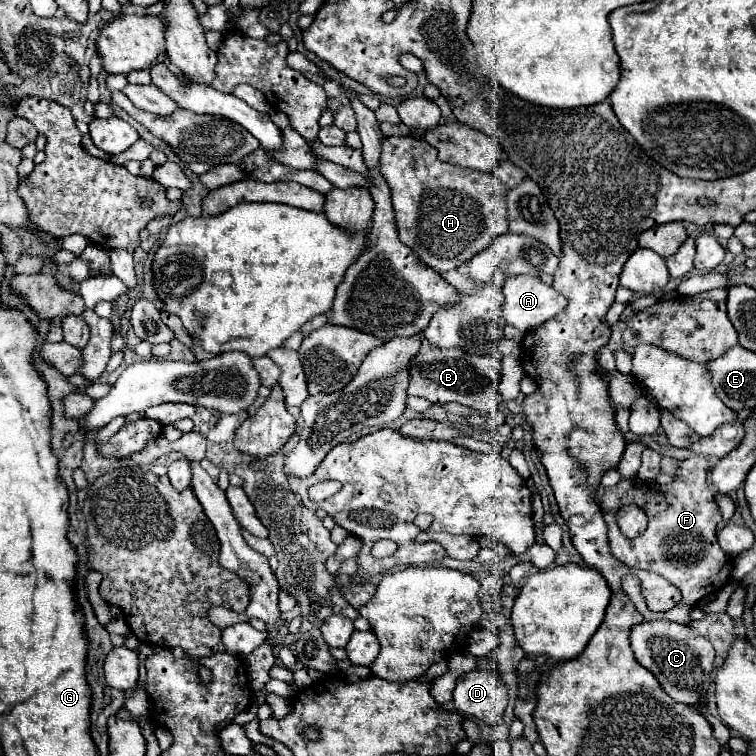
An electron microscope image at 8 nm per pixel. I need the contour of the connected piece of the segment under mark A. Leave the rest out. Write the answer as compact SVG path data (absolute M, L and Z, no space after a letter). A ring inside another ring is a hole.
M507 277L503 283L503 319L529 331L567 309L567 299L539 277Z

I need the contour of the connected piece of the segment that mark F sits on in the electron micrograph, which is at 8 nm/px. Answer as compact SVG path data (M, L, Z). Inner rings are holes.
M693 455L679 465L675 481L669 487L661 487L653 481L619 481L613 487L605 489L601 499L603 519L609 527L609 547L611 555L625 563L627 567L647 569L663 575L671 585L681 591L681 601L669 611L655 612L648 609L641 595L639 579L635 575L626 575L622 580L622 588L634 603L636 609L645 619L669 619L681 625L691 623L691 609L707 595L717 593L731 577L733 563L719 549L715 537L715 525L719 523L721 511L713 499L713 491L707 485L707 459L701 455ZM625 505L639 505L647 519L647 531L637 539L627 539L617 527L617 513Z

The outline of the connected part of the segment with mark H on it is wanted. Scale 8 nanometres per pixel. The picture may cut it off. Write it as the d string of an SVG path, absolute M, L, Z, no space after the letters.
M385 137L381 153L381 173L393 195L393 209L397 219L399 237L421 263L445 273L467 263L473 255L481 253L497 235L509 233L507 227L507 189L497 181L493 173L479 173L463 169L451 163L443 163L437 157L437 149L421 137Z

